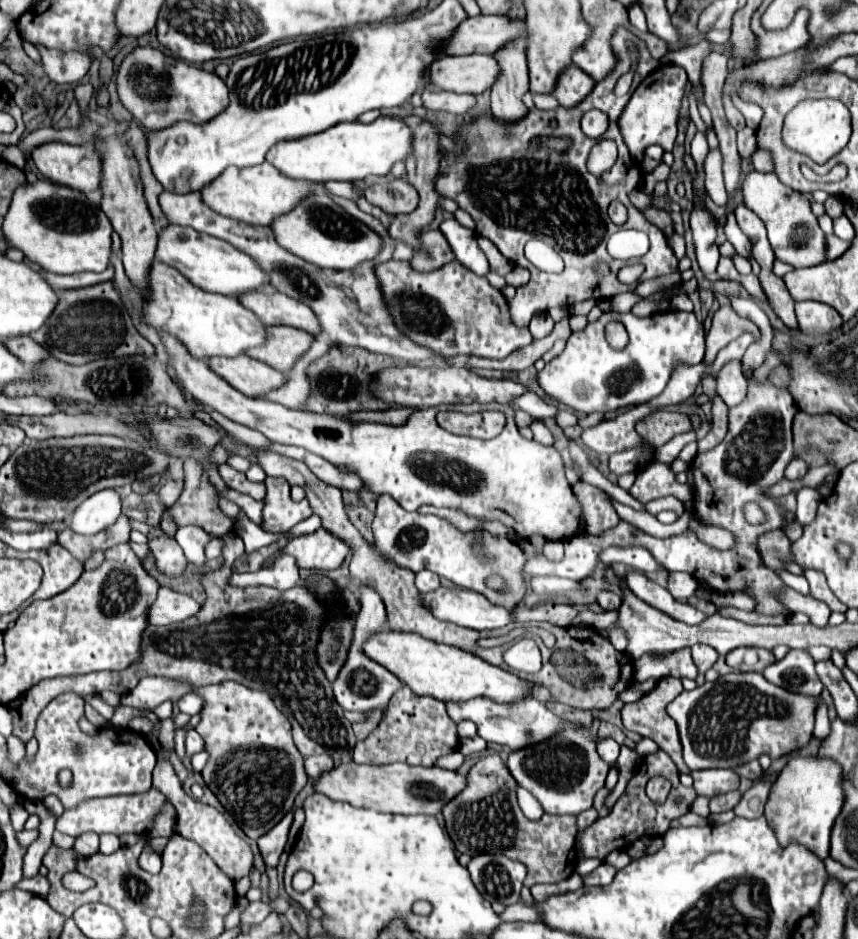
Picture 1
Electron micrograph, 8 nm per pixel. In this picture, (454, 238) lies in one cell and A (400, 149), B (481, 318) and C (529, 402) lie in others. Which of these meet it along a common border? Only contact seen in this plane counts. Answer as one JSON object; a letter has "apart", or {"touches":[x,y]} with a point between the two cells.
{"A":"apart","B":{"touches":[469,268]},"C":"apart"}

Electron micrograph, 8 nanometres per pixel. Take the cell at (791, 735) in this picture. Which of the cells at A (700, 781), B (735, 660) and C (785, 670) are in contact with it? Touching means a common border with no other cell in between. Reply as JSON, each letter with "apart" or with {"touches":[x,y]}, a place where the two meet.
{"A":{"touches":[713,768]},"B":{"touches":[744,671]},"C":{"touches":[787,689]}}

